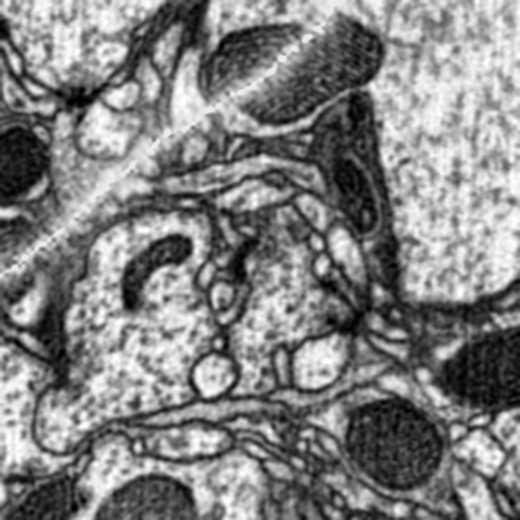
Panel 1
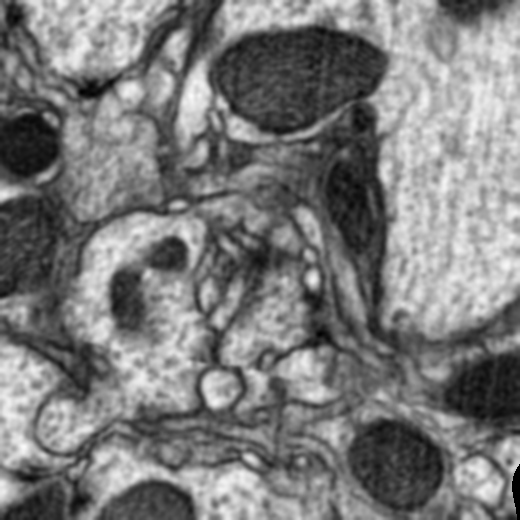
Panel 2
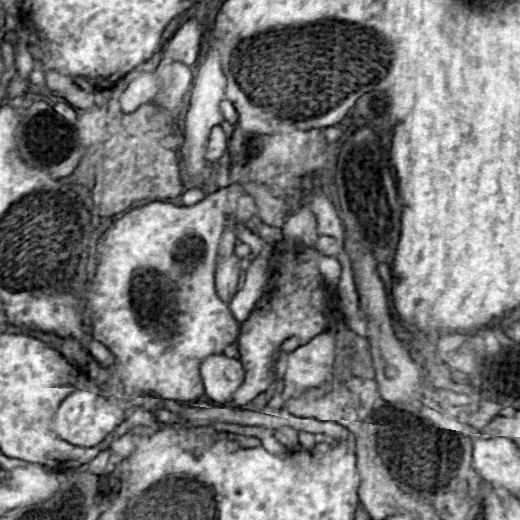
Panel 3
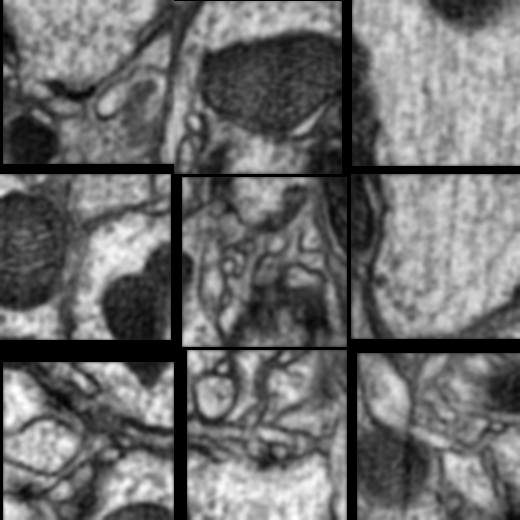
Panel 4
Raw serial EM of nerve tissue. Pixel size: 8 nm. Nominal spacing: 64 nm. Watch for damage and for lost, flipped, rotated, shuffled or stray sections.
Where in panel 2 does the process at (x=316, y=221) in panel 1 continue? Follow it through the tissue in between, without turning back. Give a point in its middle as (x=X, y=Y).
(x=310, y=227)

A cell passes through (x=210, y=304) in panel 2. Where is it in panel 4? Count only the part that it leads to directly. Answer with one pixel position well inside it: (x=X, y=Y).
(x=213, y=287)

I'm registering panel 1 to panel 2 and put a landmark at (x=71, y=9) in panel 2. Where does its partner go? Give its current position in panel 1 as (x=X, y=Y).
(x=55, y=21)

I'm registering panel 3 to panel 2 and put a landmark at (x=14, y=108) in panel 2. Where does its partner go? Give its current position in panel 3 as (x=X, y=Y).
(x=28, y=103)

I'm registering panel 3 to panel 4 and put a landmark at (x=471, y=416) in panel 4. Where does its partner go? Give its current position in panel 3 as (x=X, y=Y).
(x=483, y=400)

